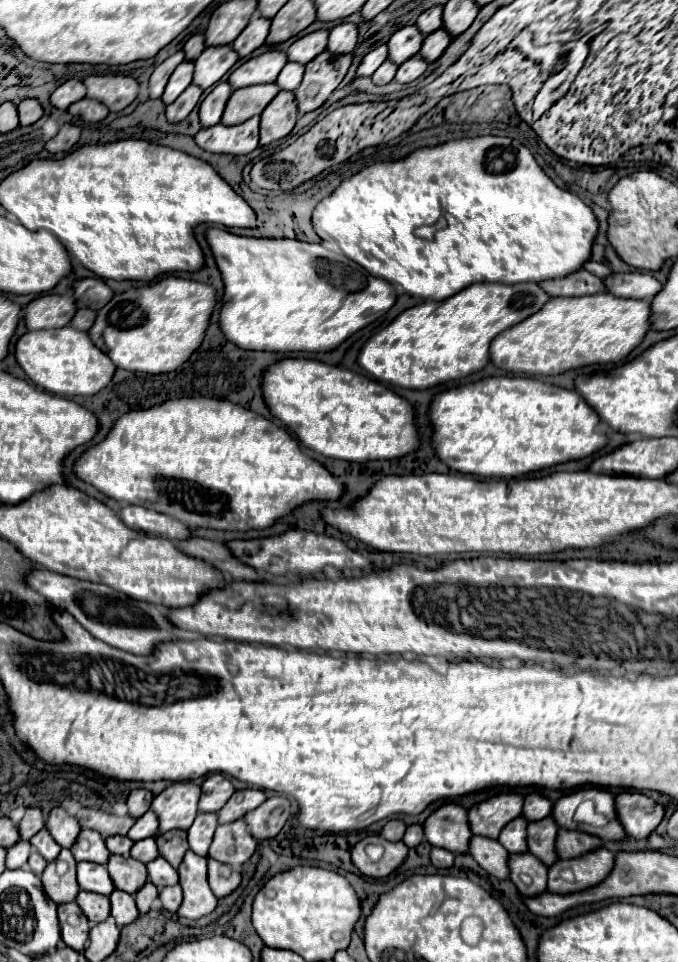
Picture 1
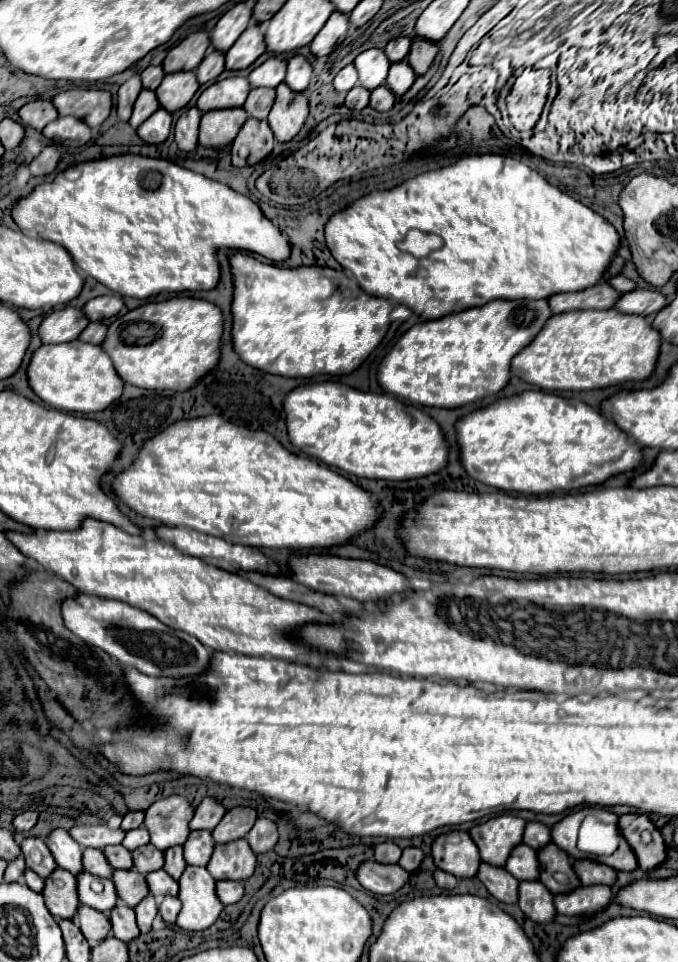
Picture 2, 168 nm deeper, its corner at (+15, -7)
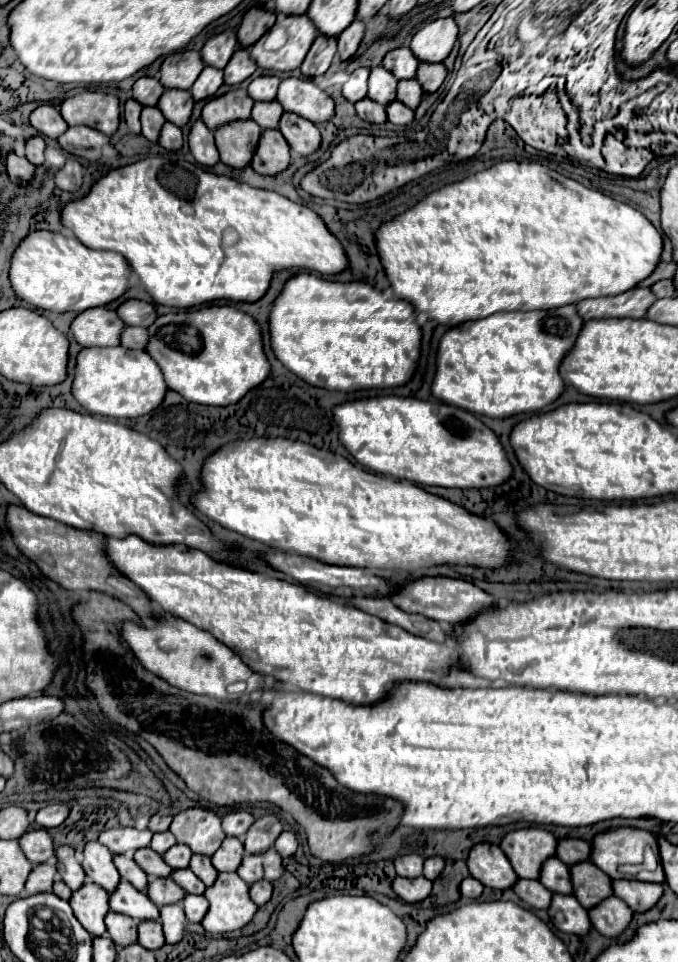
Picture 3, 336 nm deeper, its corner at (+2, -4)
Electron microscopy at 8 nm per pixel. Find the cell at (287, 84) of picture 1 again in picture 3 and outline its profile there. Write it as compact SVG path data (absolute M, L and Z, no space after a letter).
M272 100L272 102L256 102L252 108L252 120L262 128L262 130L278 130L278 122L282 116L282 106Z

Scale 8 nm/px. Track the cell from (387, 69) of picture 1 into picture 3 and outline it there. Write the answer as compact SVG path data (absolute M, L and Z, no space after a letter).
M364 98L360 102L356 102L356 112L362 120L366 122L372 122L372 124L382 124L386 122L386 108L384 106L378 106L378 102L370 100L370 98Z

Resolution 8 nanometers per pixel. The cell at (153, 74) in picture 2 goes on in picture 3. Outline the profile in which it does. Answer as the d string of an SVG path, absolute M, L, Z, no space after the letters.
M140 78L136 80L136 84L132 86L132 98L138 100L142 106L156 106L160 96L162 96L162 84L156 78Z

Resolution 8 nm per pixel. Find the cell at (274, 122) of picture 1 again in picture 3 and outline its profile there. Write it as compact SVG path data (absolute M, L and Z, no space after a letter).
M264 130L252 168L264 176L276 176L290 166L290 146L278 130Z

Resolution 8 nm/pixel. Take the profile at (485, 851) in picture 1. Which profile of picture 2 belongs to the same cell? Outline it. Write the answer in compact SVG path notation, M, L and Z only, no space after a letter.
M481 861L477 879L487 887L487 891L497 901L503 901L503 903L517 901L517 879L505 867L495 867L495 865Z

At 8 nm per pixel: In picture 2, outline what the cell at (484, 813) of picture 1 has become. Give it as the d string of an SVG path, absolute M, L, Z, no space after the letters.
M497 815L481 825L469 829L481 859L491 865L505 865L509 851L521 843L525 821L515 815Z

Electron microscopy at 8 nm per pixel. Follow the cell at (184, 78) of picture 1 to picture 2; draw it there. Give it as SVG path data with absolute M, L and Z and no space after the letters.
M143 89L135 101L135 107L133 107L133 115L129 119L131 127L137 129L149 115L153 115L155 111L159 109L159 101L155 97L155 91L153 89Z

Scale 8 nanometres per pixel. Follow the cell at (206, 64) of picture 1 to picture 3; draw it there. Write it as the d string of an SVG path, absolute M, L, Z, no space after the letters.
M164 90L162 98L158 102L158 108L168 122L182 128L188 124L190 116L192 116L194 100L190 98L190 92L186 92L186 90Z

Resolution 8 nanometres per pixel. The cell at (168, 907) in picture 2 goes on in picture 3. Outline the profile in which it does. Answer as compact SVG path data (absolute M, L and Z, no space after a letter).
M188 894L184 898L184 910L186 910L188 922L202 922L202 918L206 916L208 906L210 904L206 902L206 896L192 896L192 894Z

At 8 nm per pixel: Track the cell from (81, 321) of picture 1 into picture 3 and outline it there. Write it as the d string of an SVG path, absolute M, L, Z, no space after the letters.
M128 326L122 334L122 346L126 346L126 348L146 350L146 342L148 342L148 330L146 328Z

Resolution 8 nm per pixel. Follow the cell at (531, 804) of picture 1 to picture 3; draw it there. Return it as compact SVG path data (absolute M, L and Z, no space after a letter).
M560 840L556 856L570 866L570 862L584 862L590 860L592 844L584 840Z

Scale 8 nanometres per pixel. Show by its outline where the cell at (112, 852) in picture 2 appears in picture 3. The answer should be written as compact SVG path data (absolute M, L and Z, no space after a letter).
M142 848L134 854L134 862L152 878L168 878L172 874L172 866L168 866L164 862L162 856L158 856L154 850L150 848Z

